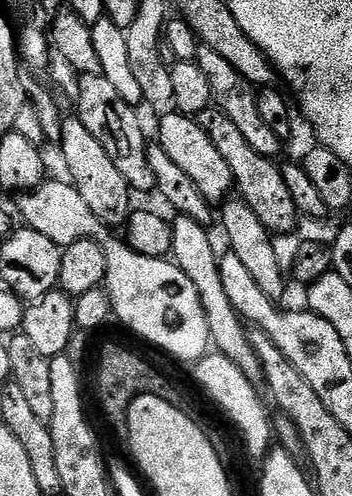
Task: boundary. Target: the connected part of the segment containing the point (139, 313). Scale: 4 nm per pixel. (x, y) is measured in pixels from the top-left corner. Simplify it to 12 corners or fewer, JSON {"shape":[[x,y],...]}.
{"shape":[[69,181],[19,198],[29,229],[103,248],[113,317],[187,364],[212,343],[173,260],[136,253]]}

